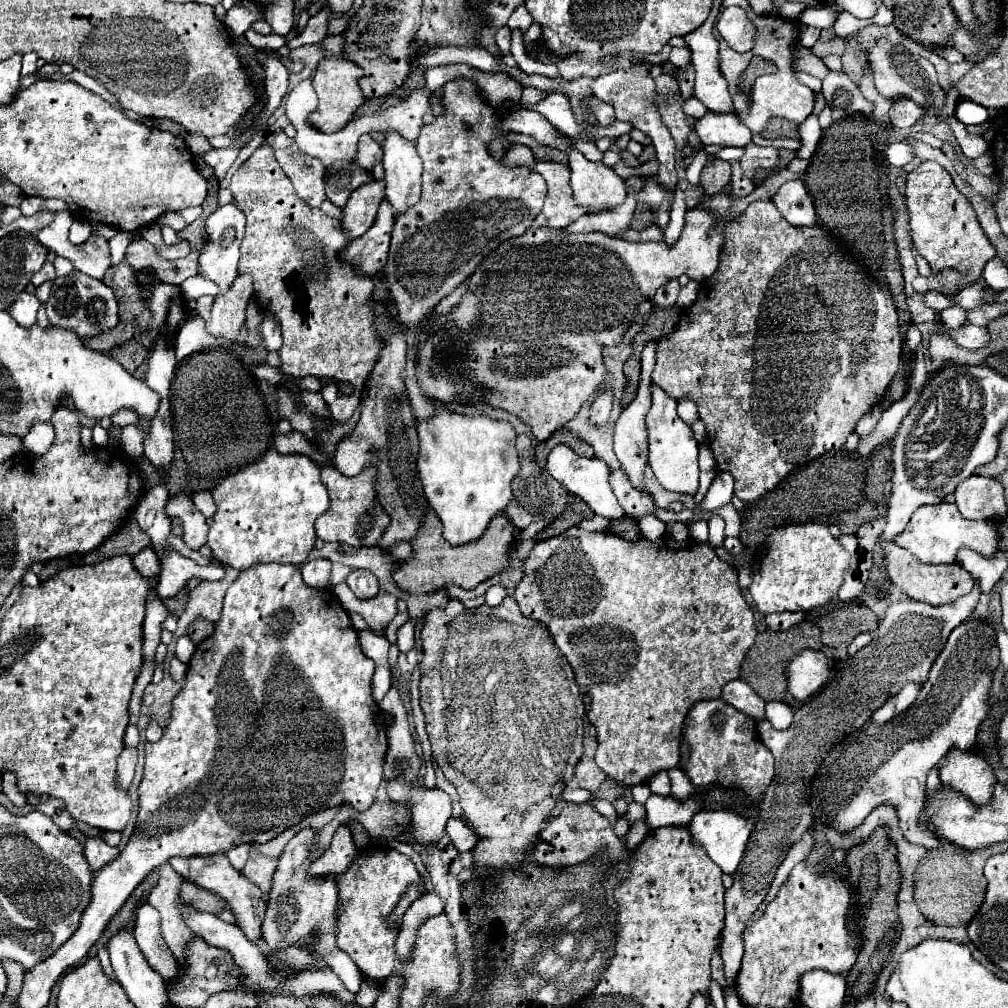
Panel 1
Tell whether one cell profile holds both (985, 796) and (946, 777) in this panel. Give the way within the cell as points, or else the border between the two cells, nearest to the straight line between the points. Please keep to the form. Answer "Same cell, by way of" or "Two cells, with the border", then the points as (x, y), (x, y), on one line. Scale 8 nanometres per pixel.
Same cell, by way of (959, 769)

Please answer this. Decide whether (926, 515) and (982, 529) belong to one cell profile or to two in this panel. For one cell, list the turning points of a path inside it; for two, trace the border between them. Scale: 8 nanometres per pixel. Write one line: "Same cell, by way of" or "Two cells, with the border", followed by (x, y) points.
Same cell, by way of (954, 532)

